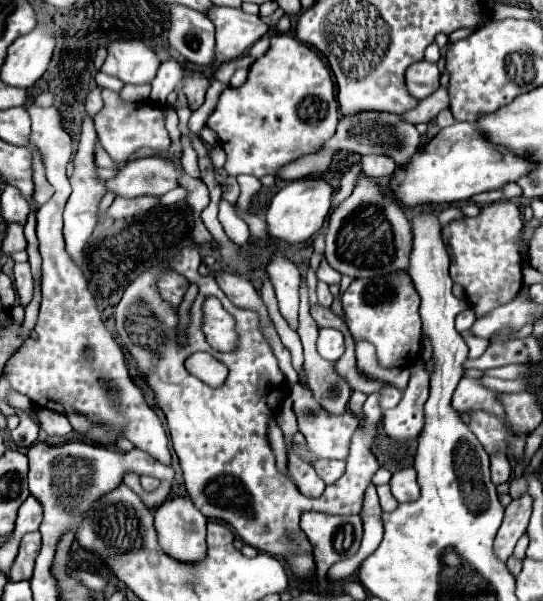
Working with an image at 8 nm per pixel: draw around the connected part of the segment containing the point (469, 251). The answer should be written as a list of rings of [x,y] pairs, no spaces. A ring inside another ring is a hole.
[[[498,201],[482,207],[482,213],[478,217],[466,217],[462,221],[454,221],[448,227],[442,229],[442,241],[446,245],[446,251],[450,255],[450,277],[454,283],[460,283],[466,291],[466,297],[476,311],[476,317],[482,317],[484,313],[492,311],[498,305],[504,305],[516,297],[516,293],[522,287],[522,261],[516,249],[516,241],[520,239],[522,229],[522,217],[519,208],[513,201]]]

